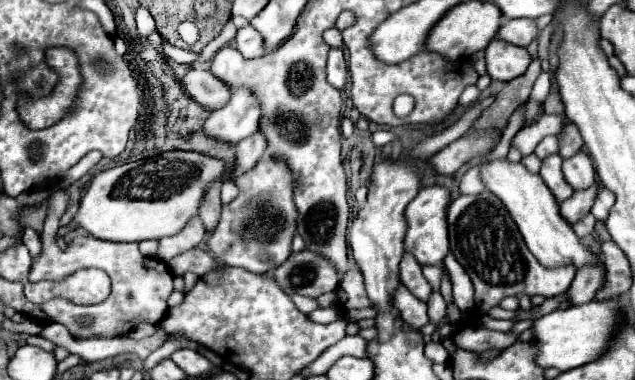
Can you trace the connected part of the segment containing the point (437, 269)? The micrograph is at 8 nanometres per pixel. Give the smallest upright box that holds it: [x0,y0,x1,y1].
[422,266,442,290]

